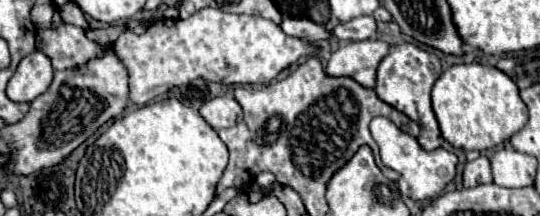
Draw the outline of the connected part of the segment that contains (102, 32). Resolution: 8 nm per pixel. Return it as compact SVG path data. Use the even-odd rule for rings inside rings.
M121 24L117 26L109 26L109 28L97 28L97 30L89 30L87 36L95 42L101 42L101 44L107 44L107 42L113 42L121 32L125 32L125 28Z

